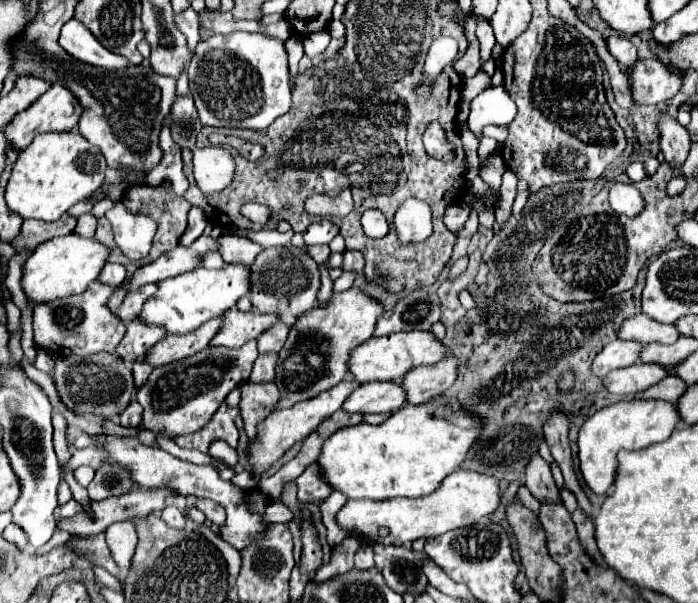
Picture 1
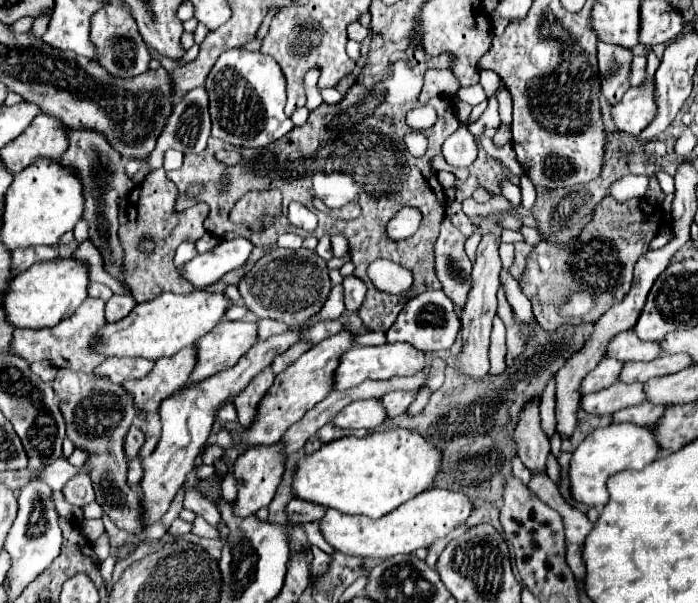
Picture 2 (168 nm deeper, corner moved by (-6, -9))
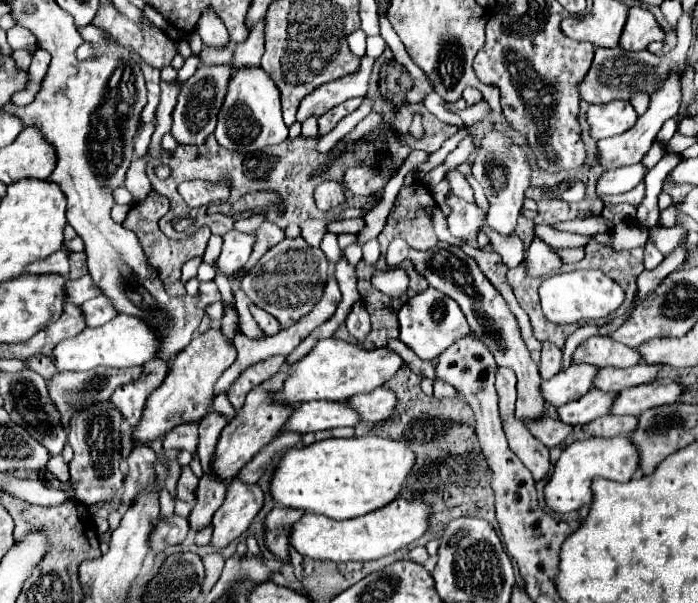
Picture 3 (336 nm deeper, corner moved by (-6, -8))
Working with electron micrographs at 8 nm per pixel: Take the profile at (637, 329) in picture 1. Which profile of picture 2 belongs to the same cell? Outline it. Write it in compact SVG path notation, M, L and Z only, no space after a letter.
M625 331L611 339L607 345L607 357L615 357L623 363L627 361L651 361L659 357L661 347L659 343L649 343L649 341L639 341L639 337L633 331Z

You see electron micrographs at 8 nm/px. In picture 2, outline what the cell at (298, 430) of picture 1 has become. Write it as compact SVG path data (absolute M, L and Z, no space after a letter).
M269 445L269 447L249 447L241 453L233 465L233 477L237 481L237 499L233 501L233 511L237 517L255 515L261 507L267 507L281 483L281 475L285 471L285 455L283 445Z

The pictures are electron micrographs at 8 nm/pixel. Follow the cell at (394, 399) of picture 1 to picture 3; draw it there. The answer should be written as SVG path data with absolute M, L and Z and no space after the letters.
M311 400L295 408L293 416L285 424L285 430L307 434L307 432L341 428L341 426L357 426L359 422L361 422L359 412L353 410L347 402Z

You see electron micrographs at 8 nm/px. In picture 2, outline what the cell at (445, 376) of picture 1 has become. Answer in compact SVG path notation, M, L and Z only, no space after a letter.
M391 391L381 397L381 403L387 411L387 417L397 417L407 411L407 407L413 403L417 391Z

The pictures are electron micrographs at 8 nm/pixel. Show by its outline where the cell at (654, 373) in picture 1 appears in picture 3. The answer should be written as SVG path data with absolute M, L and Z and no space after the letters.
M593 388L579 400L559 406L557 412L559 412L561 422L565 424L587 424L595 418L609 414L615 398L617 398L615 392L603 392L599 388Z

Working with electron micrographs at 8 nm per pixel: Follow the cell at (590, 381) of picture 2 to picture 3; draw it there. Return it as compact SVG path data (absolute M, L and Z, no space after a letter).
M571 364L567 370L555 374L551 380L541 384L543 398L555 406L563 406L581 398L593 388L593 380L601 368L591 364Z

